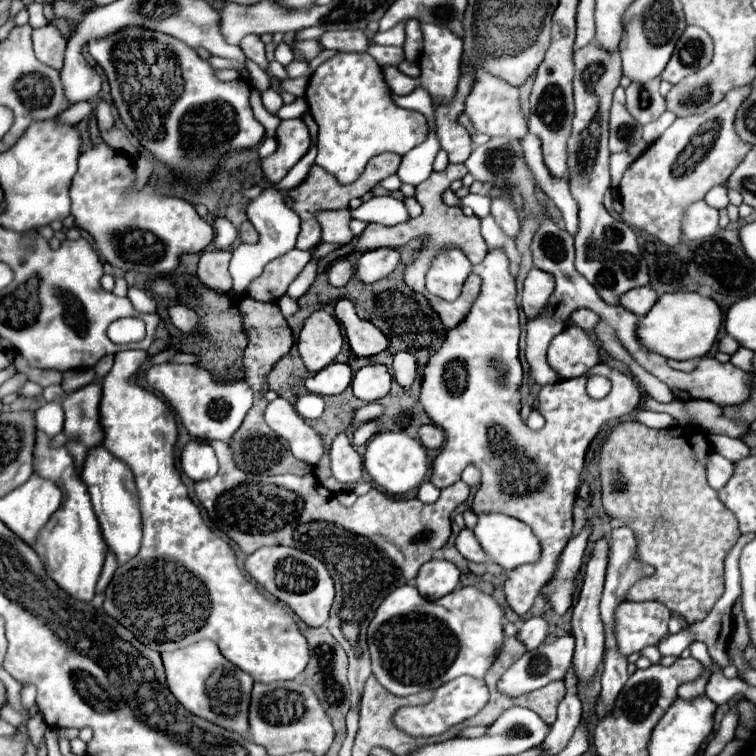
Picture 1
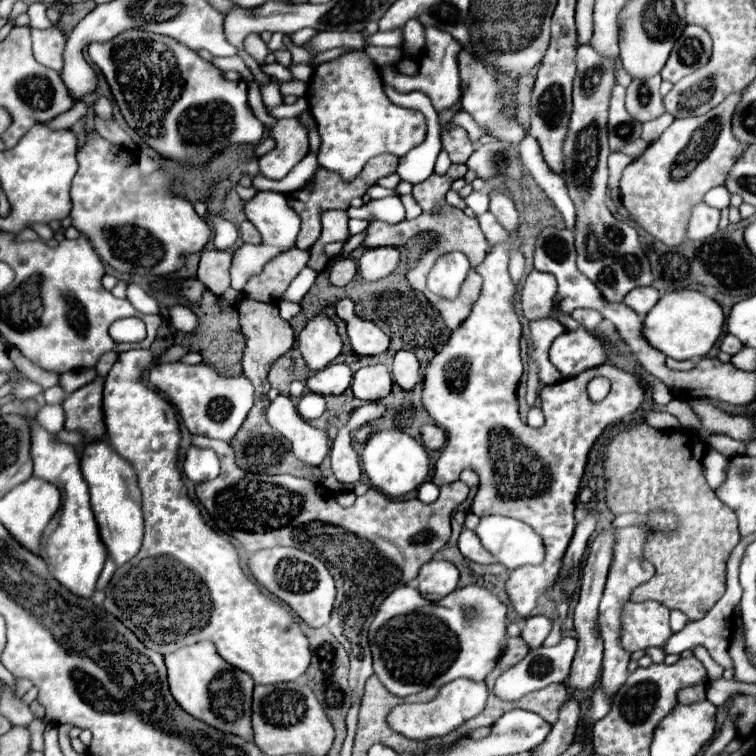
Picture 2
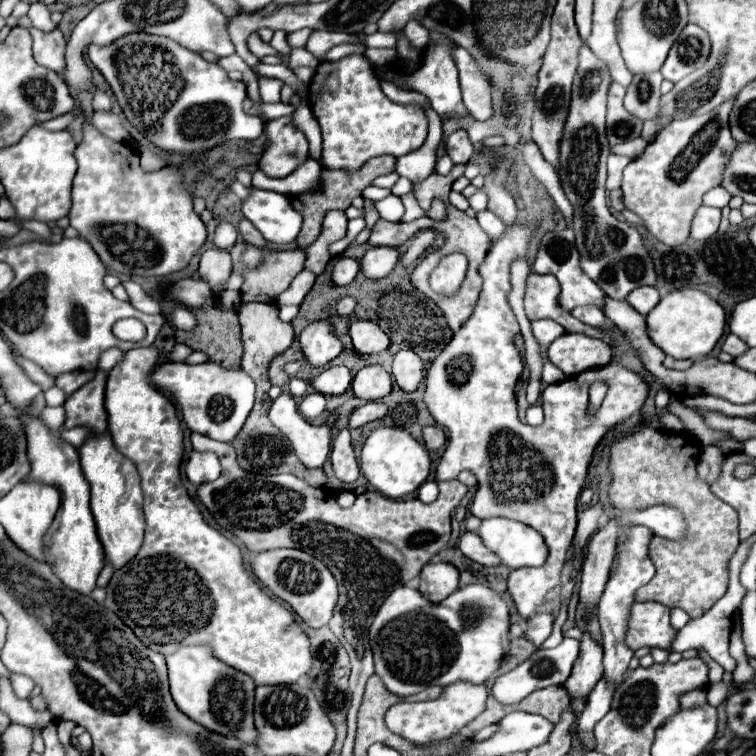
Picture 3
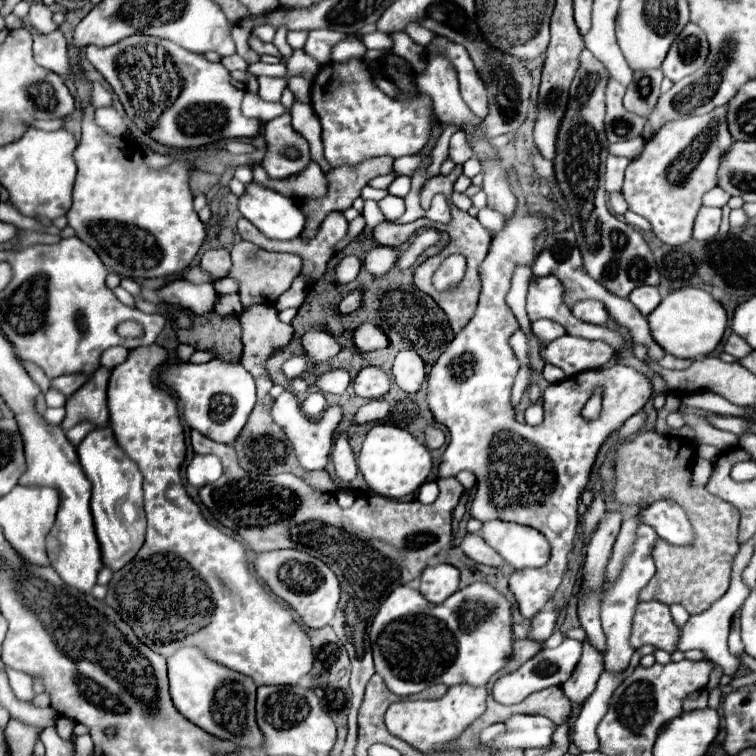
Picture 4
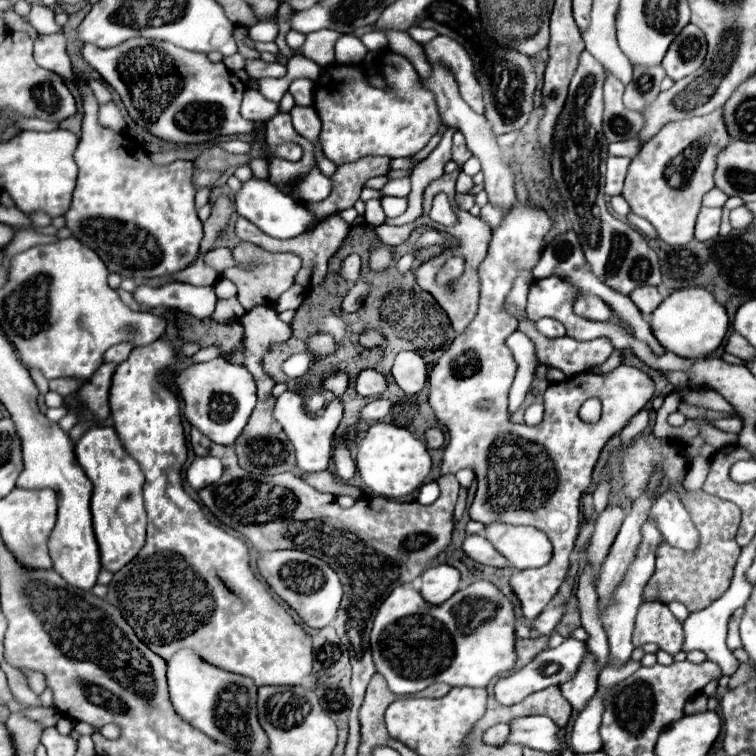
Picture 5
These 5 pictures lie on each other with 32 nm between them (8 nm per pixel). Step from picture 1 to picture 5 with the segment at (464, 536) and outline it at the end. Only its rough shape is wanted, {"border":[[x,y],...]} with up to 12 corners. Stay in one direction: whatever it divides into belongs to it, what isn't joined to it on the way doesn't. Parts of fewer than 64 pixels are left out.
{"border":[[472,534],[462,550],[476,562],[504,568],[508,560],[482,536]]}

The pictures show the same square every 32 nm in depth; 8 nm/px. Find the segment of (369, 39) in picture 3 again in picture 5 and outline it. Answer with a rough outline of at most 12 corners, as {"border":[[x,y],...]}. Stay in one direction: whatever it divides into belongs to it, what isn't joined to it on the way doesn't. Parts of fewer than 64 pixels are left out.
{"border":[[380,30],[364,34],[360,40],[368,50],[376,52],[390,46]]}

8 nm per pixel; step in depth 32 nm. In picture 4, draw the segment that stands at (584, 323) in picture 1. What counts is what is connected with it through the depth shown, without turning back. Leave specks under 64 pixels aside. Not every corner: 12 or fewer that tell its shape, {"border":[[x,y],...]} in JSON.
{"border":[[580,302],[572,314],[588,324],[606,324],[602,302]]}

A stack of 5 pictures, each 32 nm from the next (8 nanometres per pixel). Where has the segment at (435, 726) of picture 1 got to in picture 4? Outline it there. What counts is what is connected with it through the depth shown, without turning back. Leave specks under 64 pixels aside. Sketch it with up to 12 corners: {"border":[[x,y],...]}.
{"border":[[450,686],[438,700],[400,700],[388,730],[434,752],[486,710],[488,690]]}

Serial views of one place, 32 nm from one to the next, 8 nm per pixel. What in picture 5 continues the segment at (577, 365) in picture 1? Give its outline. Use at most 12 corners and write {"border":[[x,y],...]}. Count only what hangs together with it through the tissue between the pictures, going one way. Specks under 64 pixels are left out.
{"border":[[520,322],[522,330],[536,344],[542,364],[560,368],[572,376],[570,336],[548,340],[534,330],[534,322]]}

